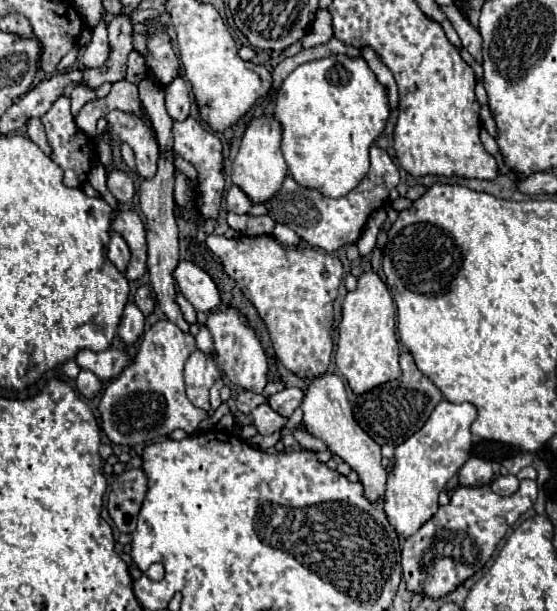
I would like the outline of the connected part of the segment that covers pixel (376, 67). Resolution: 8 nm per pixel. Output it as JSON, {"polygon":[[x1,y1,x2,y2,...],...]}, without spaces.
{"polygon":[[370,47,360,49,361,56,367,61,369,67,375,73,377,80,386,87,391,109,398,106,399,93,396,81,391,71,381,62,380,58]]}

